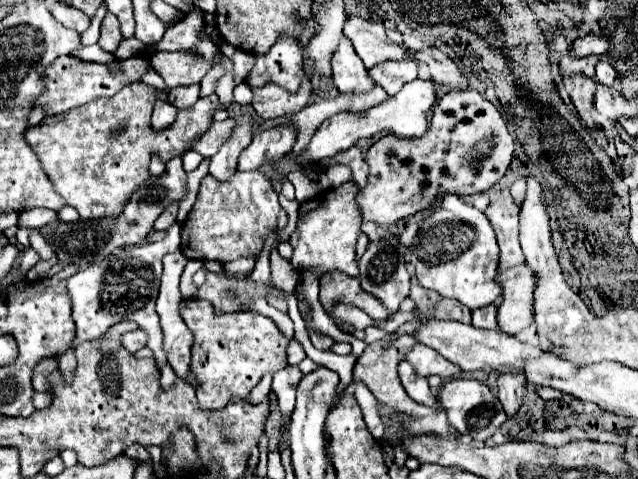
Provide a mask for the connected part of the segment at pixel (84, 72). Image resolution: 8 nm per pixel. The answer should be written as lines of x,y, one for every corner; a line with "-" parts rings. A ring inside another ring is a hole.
140,53
136,57
120,61
120,67
122,67
122,73
120,75
112,75
106,65
82,61
82,59
76,59
76,57
60,57
50,67
44,69
44,73
42,73
44,91
40,93
40,99
36,99
34,107
44,109
46,117
52,117
52,115
70,111
74,107
80,107
80,105
84,105
84,103
88,103
92,99
98,99
98,97
112,97
124,85
142,79
142,73
150,67
150,57

